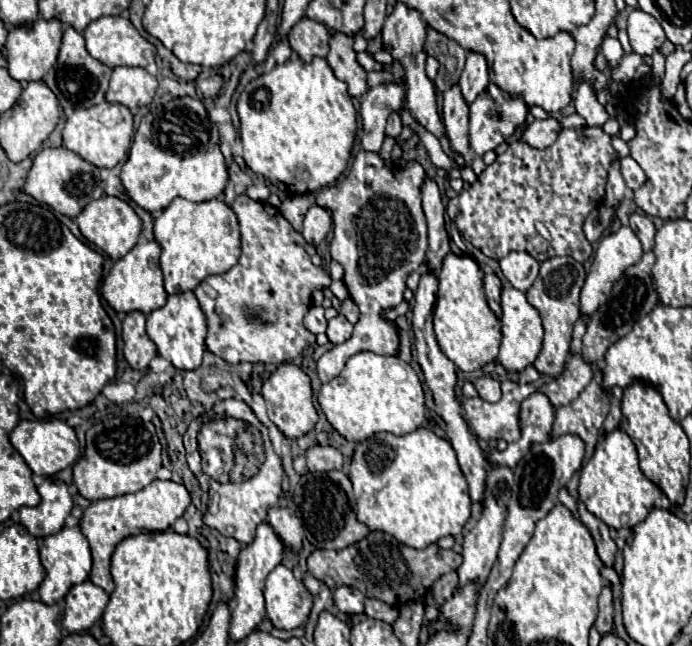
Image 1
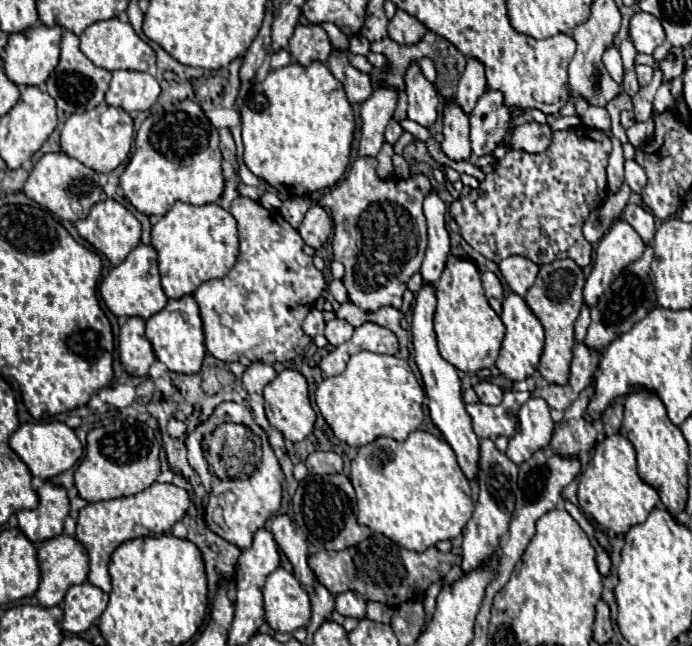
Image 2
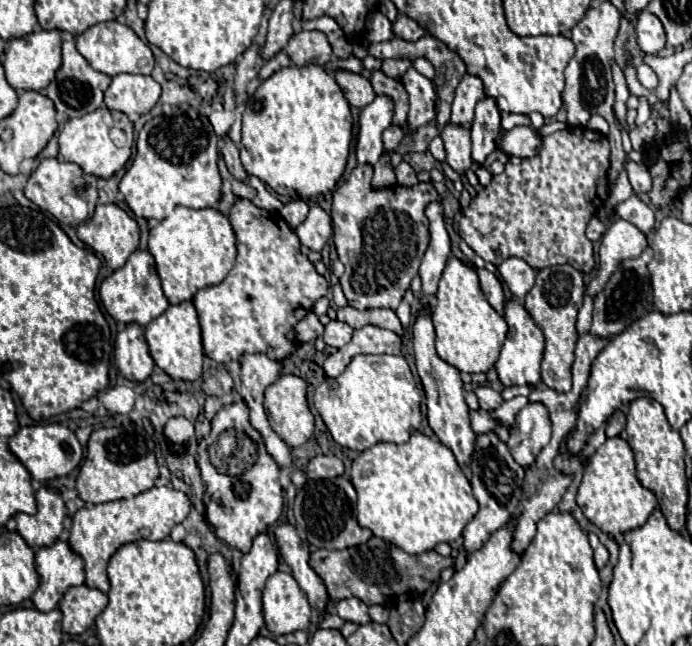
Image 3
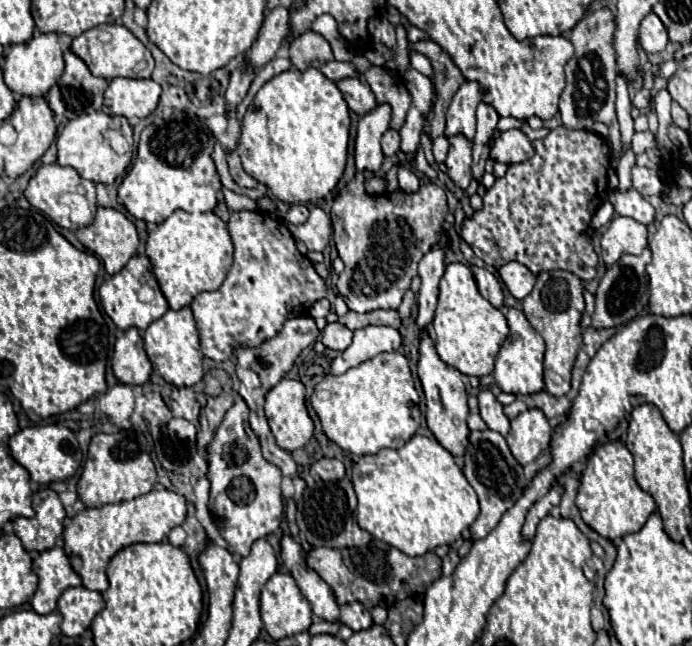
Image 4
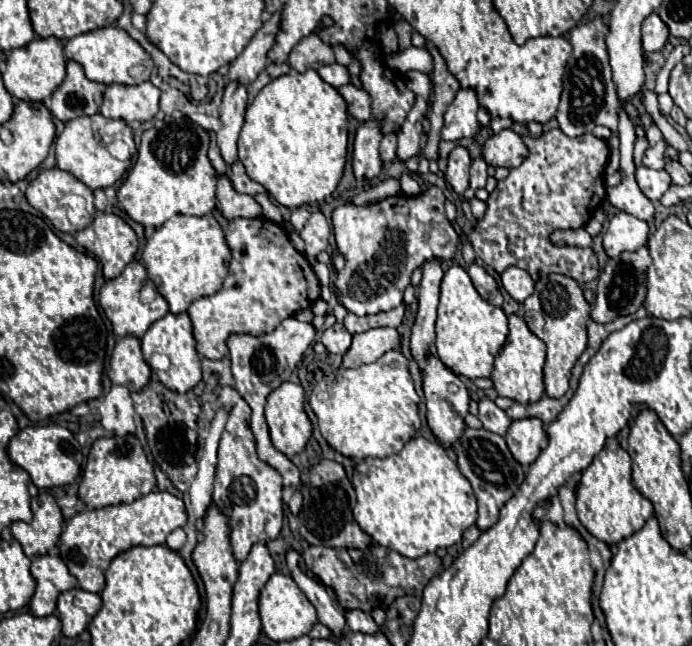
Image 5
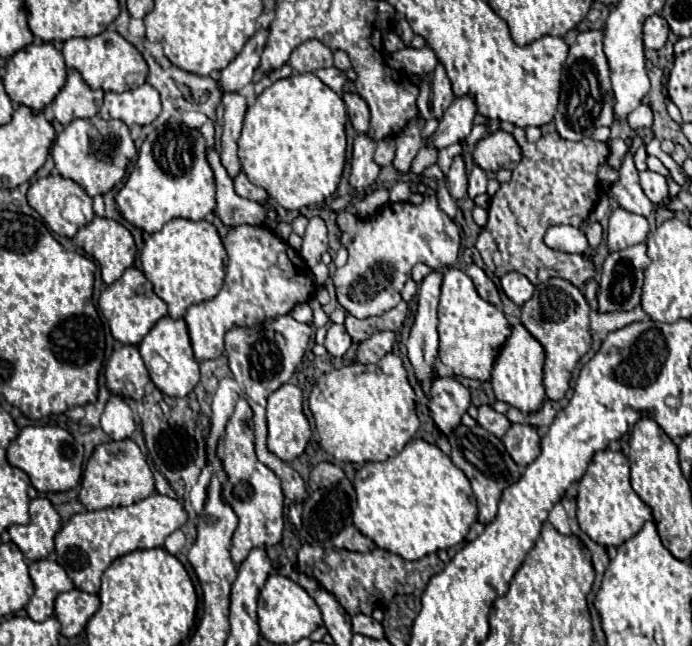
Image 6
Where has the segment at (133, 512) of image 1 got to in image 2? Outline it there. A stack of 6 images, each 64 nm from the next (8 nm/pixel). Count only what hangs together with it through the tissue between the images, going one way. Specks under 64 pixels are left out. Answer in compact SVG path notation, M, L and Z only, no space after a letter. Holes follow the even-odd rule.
M154 482L146 490L138 492L136 496L128 498L116 498L106 502L94 502L88 504L78 512L76 520L76 540L86 548L88 560L90 560L90 572L88 582L98 586L104 592L110 592L110 576L108 576L108 562L112 552L128 540L134 538L160 538L172 530L176 522L180 522L190 506L190 496L186 490L174 486L174 484L160 484Z

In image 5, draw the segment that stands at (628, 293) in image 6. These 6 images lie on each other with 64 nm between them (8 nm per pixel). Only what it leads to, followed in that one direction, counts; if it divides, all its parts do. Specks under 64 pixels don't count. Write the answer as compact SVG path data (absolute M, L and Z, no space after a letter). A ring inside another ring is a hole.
M642 246L636 252L622 252L616 258L610 258L598 278L598 288L596 288L596 306L592 308L592 318L596 322L608 322L614 320L616 316L626 316L634 314L646 296L646 268L652 264L652 258L648 254L648 248Z

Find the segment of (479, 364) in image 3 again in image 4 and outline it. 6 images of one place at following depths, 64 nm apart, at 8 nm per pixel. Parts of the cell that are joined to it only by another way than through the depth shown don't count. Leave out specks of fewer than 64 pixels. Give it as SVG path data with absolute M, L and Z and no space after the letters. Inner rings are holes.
M460 262L448 264L440 280L440 298L436 316L432 320L432 328L436 334L434 344L438 356L462 374L478 378L492 374L494 358L508 336L506 316L480 296L470 268Z

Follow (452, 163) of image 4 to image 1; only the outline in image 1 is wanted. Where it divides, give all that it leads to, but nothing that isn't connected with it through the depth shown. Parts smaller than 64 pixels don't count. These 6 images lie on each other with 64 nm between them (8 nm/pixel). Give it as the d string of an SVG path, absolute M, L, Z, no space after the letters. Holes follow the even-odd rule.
M458 86L444 92L442 120L444 120L444 128L446 128L446 136L448 136L452 152L466 156L470 152L470 144L468 144L468 104L464 104L464 98L460 96Z

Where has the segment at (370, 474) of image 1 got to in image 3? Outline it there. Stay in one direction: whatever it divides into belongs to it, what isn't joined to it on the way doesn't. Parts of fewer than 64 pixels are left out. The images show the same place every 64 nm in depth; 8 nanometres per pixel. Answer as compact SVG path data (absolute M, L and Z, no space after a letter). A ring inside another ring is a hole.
M414 432L406 444L376 444L368 448L368 452L358 454L352 464L350 480L358 492L358 524L408 554L422 554L434 550L434 546L440 542L450 544L458 540L466 524L478 512L478 502L472 494L470 482L458 466L454 454L442 442L420 432Z

